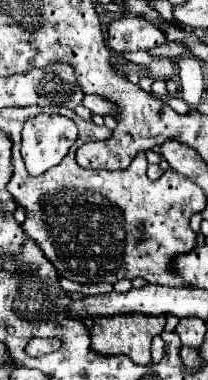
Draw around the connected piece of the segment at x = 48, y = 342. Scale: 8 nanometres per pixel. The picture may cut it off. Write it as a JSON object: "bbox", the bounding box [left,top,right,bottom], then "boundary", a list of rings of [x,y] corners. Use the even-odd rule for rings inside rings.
{"bbox":[27,338,59,356],"boundary":[[[33,338],[33,340],[29,340],[29,344],[27,344],[27,354],[29,356],[45,356],[45,354],[51,354],[51,352],[55,352],[55,350],[59,350],[59,340],[57,338]]]}

